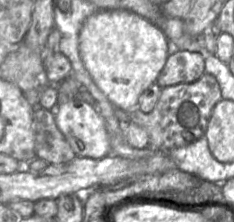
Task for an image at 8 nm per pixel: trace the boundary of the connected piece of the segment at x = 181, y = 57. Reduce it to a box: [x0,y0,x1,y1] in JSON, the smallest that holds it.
[156,49,205,88]

